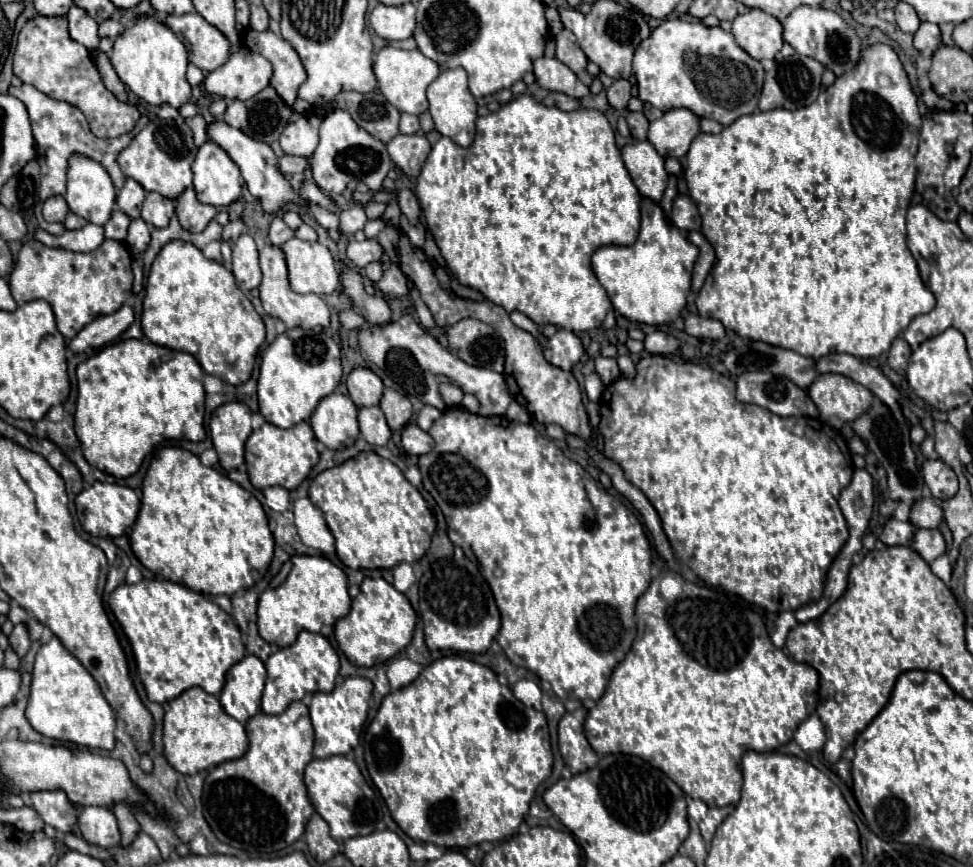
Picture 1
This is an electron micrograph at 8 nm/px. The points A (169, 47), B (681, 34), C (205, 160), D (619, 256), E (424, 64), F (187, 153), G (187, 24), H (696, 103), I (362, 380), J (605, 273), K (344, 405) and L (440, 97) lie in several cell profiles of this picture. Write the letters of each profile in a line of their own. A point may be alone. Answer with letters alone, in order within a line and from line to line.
A
B H
C
D J
E
F
G
I
K
L

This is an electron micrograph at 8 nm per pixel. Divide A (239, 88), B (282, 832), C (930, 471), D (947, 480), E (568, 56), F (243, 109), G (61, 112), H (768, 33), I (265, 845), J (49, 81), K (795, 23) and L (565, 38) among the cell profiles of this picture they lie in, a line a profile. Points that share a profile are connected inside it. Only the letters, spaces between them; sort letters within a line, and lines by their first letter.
A
B I
C D
E L
F
G
H
J
K

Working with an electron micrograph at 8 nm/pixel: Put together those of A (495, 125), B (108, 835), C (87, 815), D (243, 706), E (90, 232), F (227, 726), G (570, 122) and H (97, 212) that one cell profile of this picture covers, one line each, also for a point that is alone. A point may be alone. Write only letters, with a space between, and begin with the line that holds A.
A G
B C
D
E
F
H

